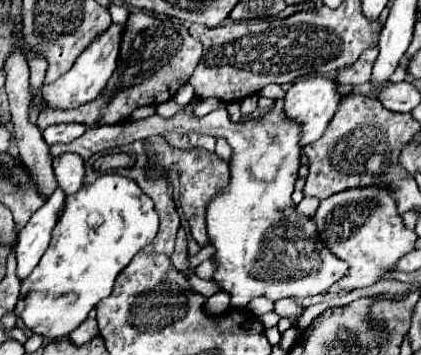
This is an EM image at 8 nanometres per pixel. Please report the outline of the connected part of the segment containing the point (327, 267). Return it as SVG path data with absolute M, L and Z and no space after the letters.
M197 98L167 120L153 114L143 120L87 128L77 140L69 144L53 144L49 152L53 158L65 152L75 152L87 160L97 152L121 148L147 136L165 134L165 130L177 134L199 132L225 138L233 150L231 182L207 206L207 232L211 244L217 248L215 258L219 262L213 280L221 284L221 290L231 294L231 306L243 308L255 296L279 300L289 296L313 296L331 288L347 272L347 264L325 250L313 220L293 212L295 204L291 202L297 170L301 166L301 124L293 124L293 120L285 116L283 100L275 100L275 106L267 114L247 122L231 122L225 108L217 108L199 118L193 112L195 106Z

